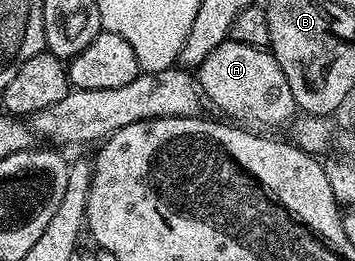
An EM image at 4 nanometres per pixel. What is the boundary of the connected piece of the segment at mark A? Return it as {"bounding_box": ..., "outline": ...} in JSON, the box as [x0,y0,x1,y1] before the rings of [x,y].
{"bounding_box":[195,41,298,129],"outline":[[[232,41],[221,43],[196,68],[195,78],[200,94],[218,111],[216,114],[246,129],[281,127],[298,110],[279,61],[275,61],[272,51],[263,47]]]}

